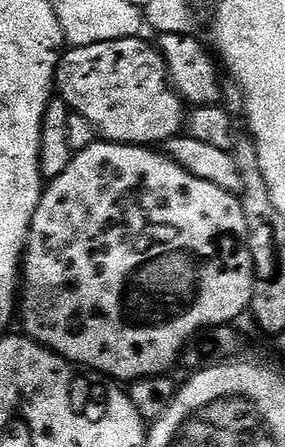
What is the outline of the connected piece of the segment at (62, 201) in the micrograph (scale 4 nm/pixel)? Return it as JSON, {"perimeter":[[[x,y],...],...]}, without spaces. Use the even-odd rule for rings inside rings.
{"perimeter":[[[96,142],[84,152],[74,153],[69,166],[63,173],[50,181],[43,189],[37,210],[33,214],[31,229],[27,235],[27,247],[21,261],[21,316],[23,328],[32,340],[50,348],[66,360],[92,372],[102,372],[104,376],[116,381],[134,382],[144,376],[162,376],[171,363],[180,359],[187,347],[187,341],[198,336],[204,328],[217,328],[230,325],[239,315],[251,307],[253,298],[253,258],[247,249],[247,227],[243,207],[239,205],[239,196],[234,192],[221,190],[213,182],[193,178],[189,170],[177,166],[162,151],[151,146],[138,144],[113,144]]]}

